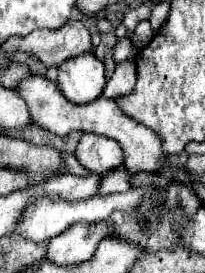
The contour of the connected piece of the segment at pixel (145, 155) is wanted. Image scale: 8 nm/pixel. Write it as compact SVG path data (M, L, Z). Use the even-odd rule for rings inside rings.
M34 75L20 83L18 93L24 95L24 101L30 109L32 121L36 125L48 129L54 135L68 135L70 131L88 131L88 133L106 135L106 137L118 141L118 145L122 147L122 153L124 153L122 167L134 175L136 173L156 173L166 161L166 153L162 151L160 135L154 133L152 129L132 121L128 115L124 115L120 111L120 107L112 99L100 97L88 105L76 105L62 95L62 91L56 87L54 81L48 81L44 77L34 77Z

